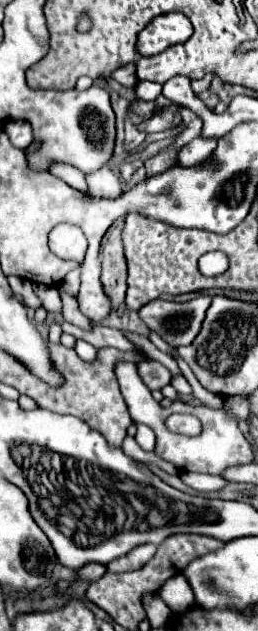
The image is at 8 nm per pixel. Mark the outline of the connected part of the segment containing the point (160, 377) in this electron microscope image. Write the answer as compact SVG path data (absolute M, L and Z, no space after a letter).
M143 361L137 365L137 371L149 389L161 389L171 381L171 371L157 361Z

